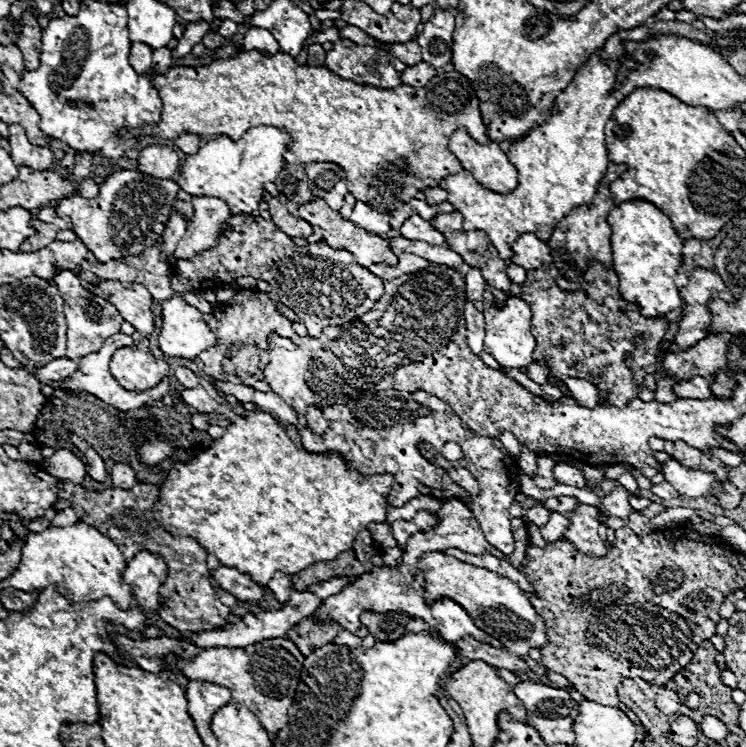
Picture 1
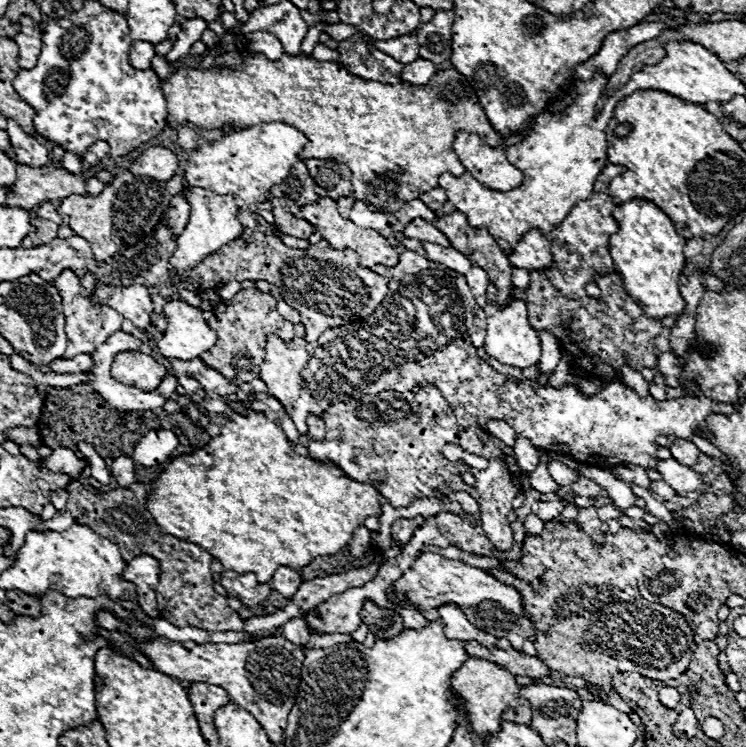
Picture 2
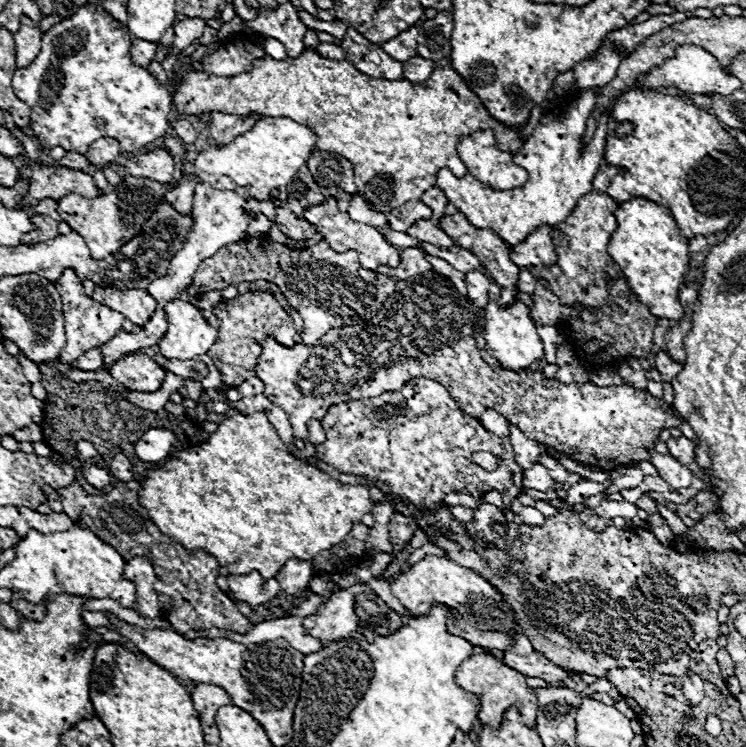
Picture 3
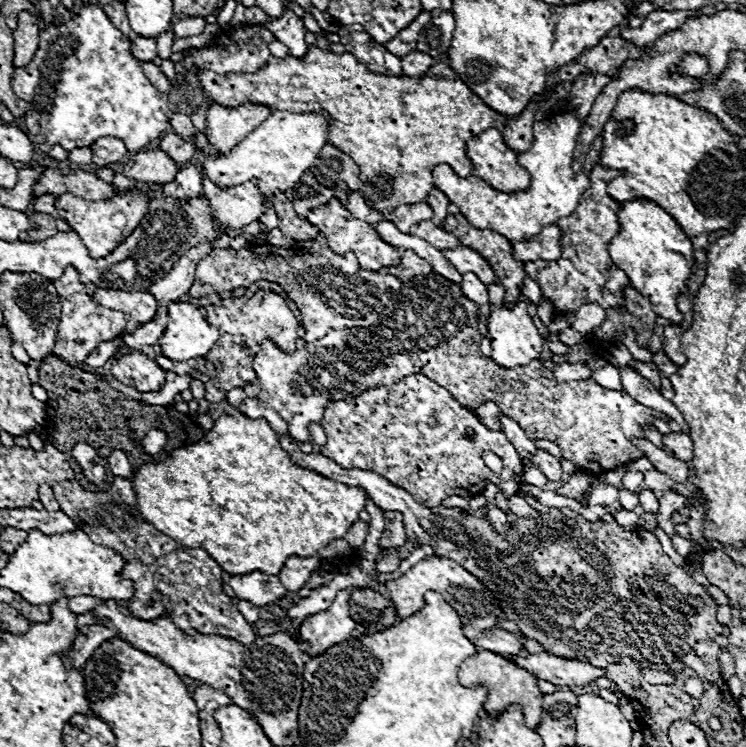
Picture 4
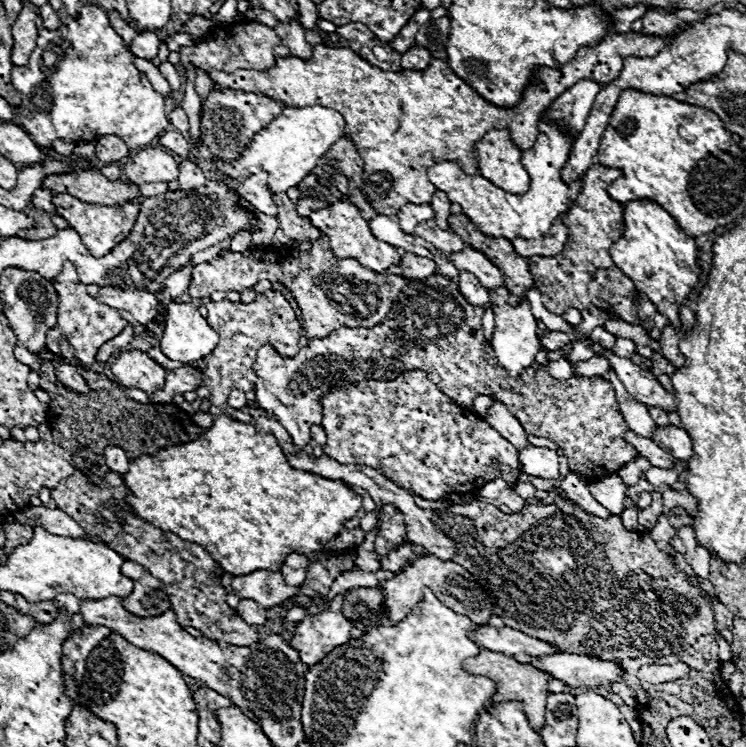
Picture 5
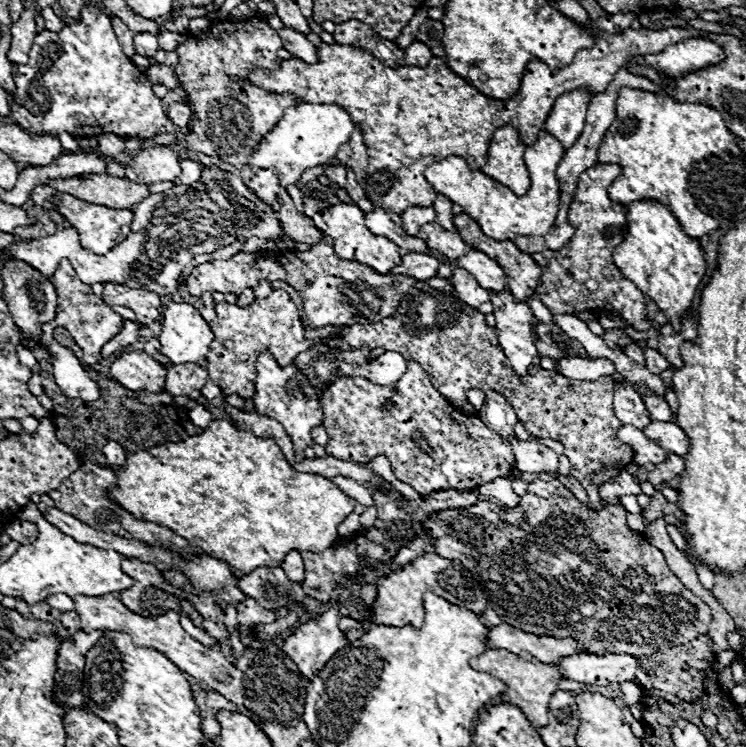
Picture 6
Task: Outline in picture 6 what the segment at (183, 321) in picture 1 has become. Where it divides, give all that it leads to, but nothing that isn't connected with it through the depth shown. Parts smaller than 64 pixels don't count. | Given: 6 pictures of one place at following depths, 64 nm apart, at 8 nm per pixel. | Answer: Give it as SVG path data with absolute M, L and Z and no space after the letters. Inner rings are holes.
M170 302L162 314L162 332L158 336L160 340L160 352L170 360L170 364L198 364L206 358L210 342L214 340L214 334L206 320L200 316L200 312L186 302Z

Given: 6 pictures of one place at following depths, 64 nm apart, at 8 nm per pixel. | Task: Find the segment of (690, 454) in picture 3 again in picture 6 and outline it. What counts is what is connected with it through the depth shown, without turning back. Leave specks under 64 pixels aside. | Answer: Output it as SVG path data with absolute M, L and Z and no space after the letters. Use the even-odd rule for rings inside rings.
M650 420L650 424L644 428L644 434L650 440L656 440L656 444L660 444L668 452L674 452L678 456L684 456L688 452L688 438L674 422Z

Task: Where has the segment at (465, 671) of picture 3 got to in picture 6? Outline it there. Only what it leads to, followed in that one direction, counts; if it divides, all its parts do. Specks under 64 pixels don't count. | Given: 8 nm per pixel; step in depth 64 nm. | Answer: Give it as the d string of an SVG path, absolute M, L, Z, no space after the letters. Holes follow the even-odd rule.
M502 648L498 650L486 650L484 654L476 656L470 660L470 666L478 672L488 672L500 680L504 680L508 684L508 690L502 694L502 698L510 704L516 704L526 718L530 720L530 724L534 728L540 728L546 724L546 714L548 714L548 704L552 694L558 690L558 682L564 680L566 676L560 672L560 668L556 668L554 664L544 664L544 662L530 662L520 658L518 654L512 652L504 652Z

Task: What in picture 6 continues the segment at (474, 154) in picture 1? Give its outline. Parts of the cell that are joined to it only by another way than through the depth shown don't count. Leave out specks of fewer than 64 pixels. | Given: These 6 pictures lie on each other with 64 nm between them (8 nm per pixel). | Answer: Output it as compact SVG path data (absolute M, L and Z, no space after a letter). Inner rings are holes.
M506 124L494 132L488 148L488 160L480 170L496 182L508 186L514 194L522 196L530 188L530 174L524 164L524 150L526 146L520 142L518 130Z

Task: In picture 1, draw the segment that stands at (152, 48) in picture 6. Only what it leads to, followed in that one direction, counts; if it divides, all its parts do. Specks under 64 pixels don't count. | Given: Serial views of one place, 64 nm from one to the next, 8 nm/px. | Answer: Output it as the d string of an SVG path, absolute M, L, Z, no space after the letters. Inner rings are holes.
M132 44L130 64L138 74L152 70L152 48L148 48L148 44Z

